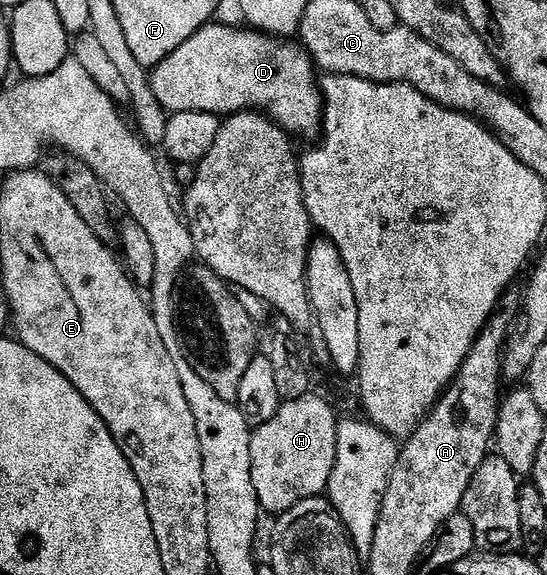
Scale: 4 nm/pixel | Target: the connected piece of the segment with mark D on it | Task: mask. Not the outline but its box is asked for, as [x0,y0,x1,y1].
[150,23,322,133]

